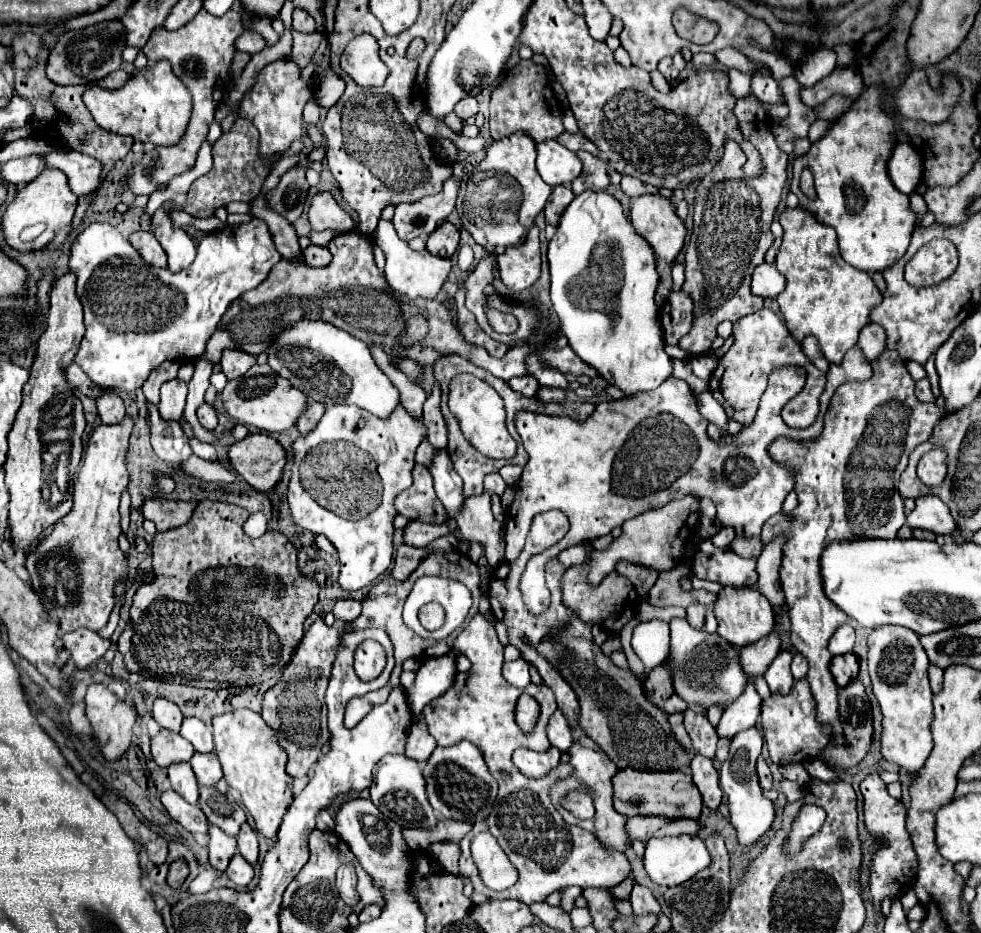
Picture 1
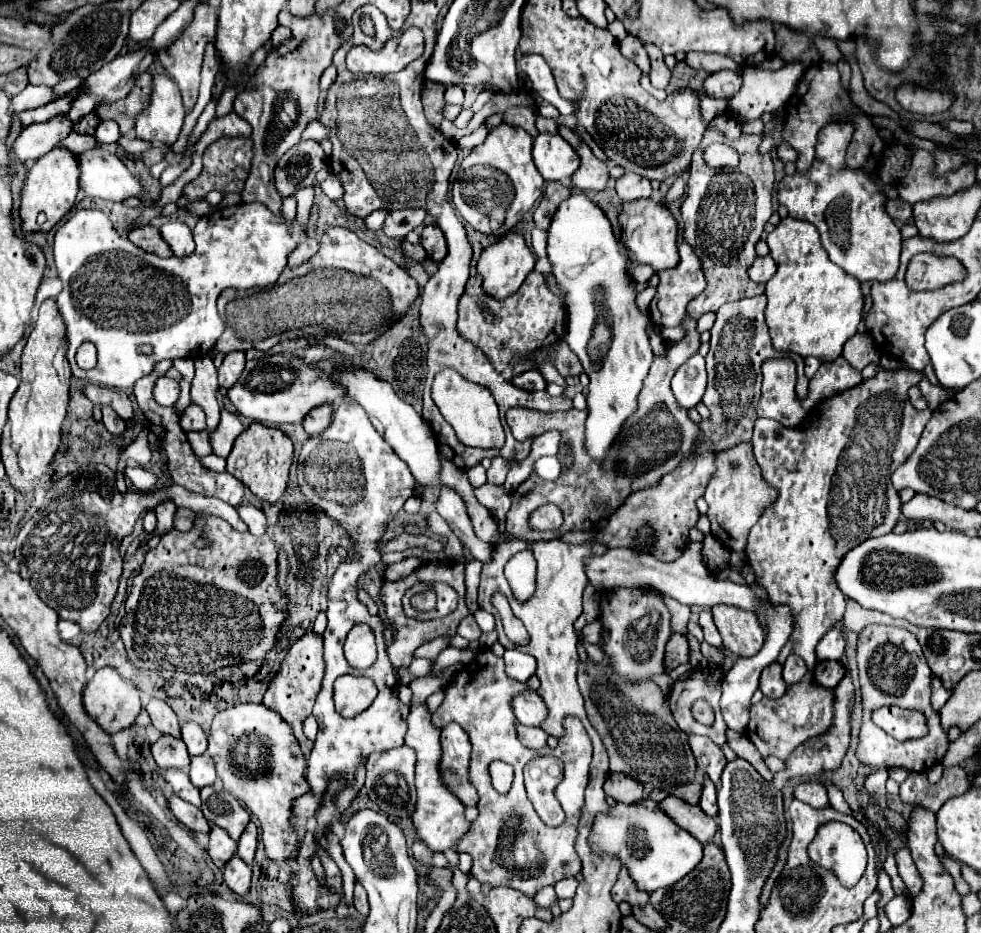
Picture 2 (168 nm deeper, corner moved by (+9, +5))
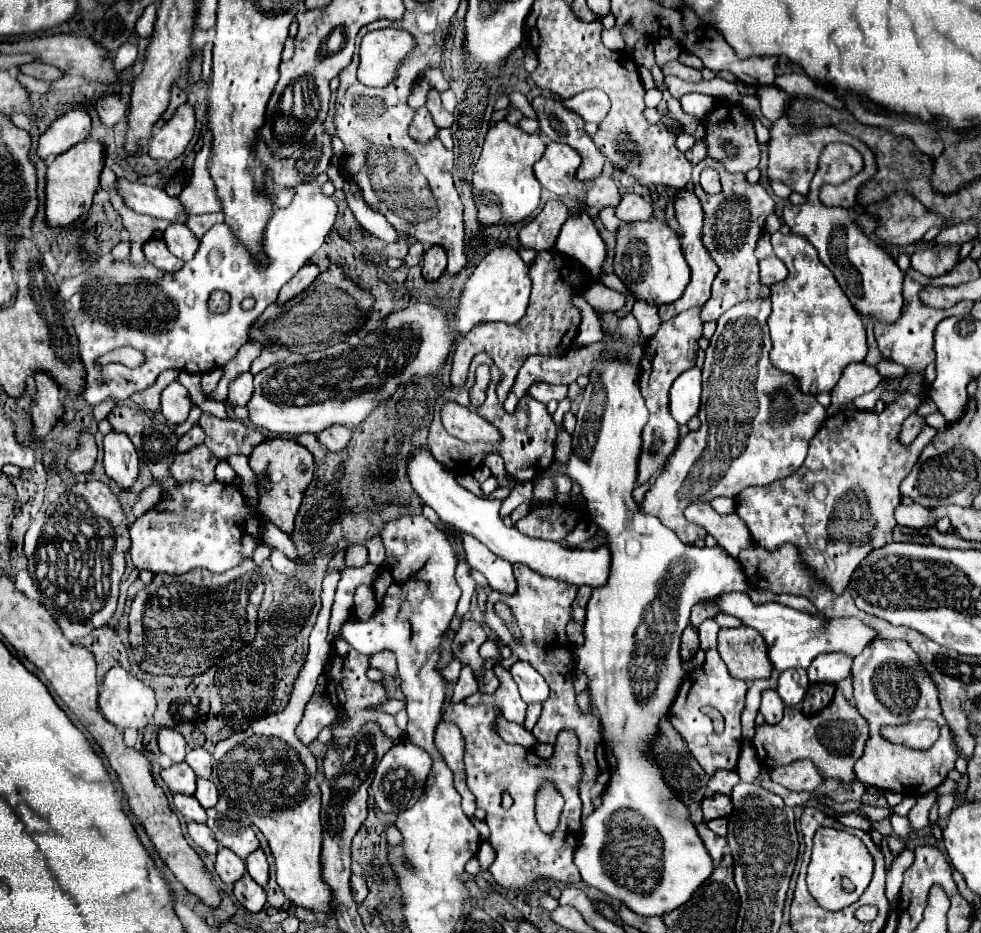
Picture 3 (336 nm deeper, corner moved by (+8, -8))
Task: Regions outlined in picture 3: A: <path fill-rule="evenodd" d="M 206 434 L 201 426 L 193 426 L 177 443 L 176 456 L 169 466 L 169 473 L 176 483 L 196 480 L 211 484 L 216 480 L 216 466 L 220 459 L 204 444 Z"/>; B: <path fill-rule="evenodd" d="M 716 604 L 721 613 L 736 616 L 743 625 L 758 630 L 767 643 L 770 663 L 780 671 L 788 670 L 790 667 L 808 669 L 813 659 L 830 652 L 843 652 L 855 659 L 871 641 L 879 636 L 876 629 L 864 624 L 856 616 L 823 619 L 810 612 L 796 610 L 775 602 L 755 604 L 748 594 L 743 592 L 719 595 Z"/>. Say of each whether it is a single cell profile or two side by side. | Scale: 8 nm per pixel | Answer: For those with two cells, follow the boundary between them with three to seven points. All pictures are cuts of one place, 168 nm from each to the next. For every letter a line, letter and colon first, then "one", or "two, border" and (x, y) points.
A: two, border (203, 443), (190, 447), (186, 451), (176, 453)
B: one

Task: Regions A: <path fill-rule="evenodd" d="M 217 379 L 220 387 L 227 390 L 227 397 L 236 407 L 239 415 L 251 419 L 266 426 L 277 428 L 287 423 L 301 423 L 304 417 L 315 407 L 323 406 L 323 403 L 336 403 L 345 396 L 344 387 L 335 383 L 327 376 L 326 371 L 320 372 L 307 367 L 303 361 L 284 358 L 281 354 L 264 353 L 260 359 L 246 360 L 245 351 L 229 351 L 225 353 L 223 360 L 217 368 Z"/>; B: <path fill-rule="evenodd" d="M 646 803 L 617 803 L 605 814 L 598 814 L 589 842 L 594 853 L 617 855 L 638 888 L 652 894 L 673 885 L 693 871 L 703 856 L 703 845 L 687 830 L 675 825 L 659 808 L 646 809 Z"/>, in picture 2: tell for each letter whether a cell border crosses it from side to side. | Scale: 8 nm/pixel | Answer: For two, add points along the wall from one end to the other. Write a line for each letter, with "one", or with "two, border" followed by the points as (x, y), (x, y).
A: two, border (246, 360), (239, 377), (232, 386), (226, 389)
B: one

